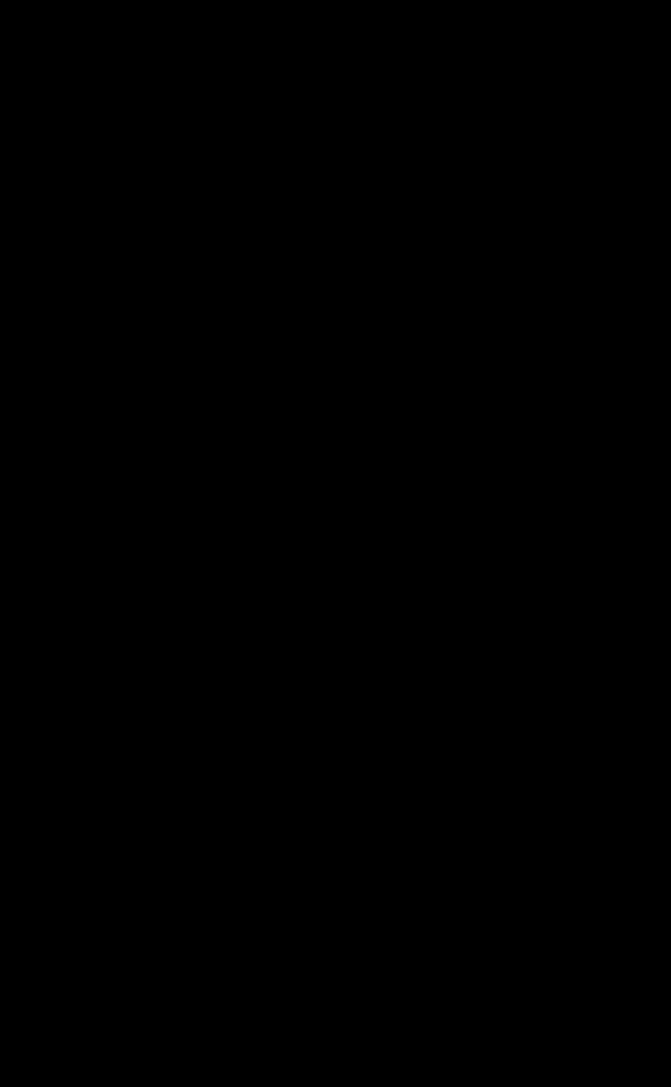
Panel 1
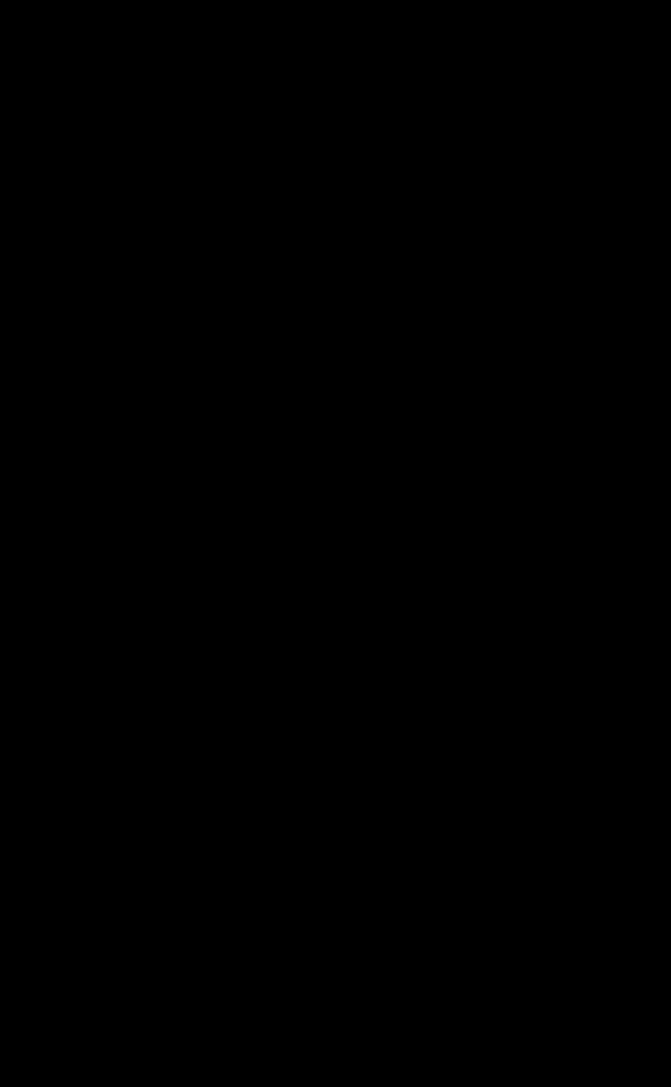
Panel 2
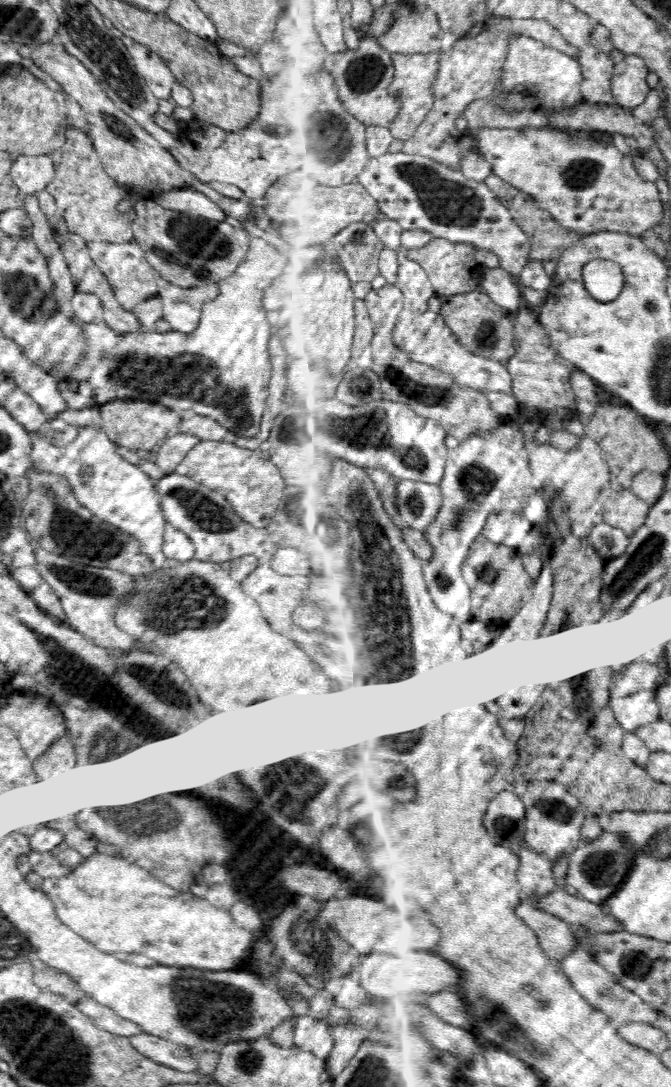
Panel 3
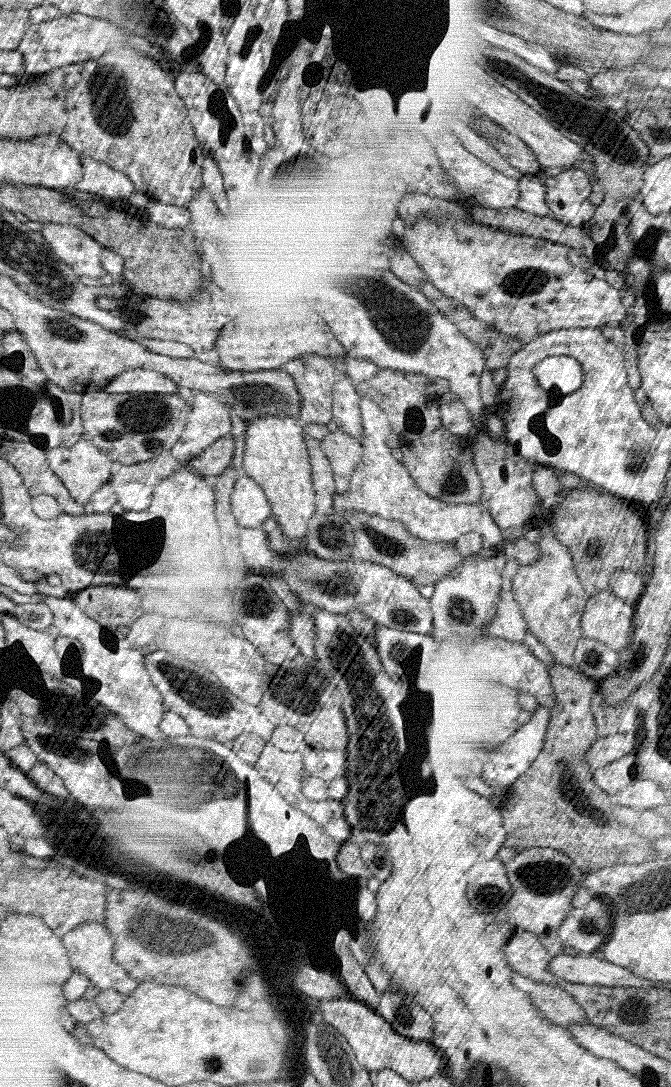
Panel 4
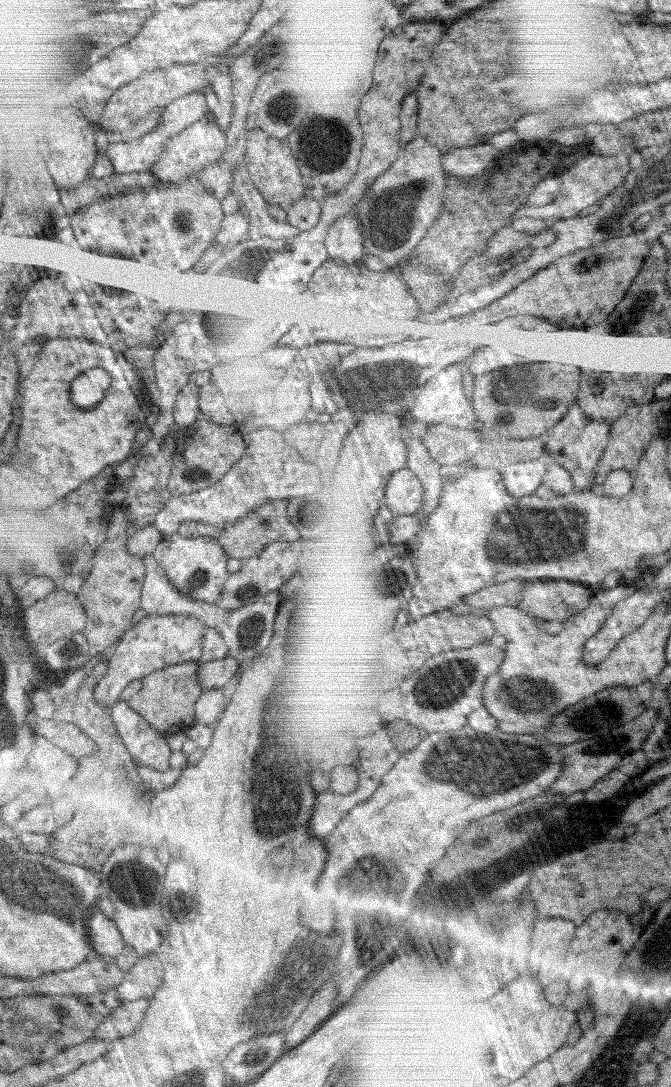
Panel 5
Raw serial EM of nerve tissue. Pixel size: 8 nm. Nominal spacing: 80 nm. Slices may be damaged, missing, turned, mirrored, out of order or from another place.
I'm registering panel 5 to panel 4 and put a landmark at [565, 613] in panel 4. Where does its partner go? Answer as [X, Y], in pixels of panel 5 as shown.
[96, 604]

